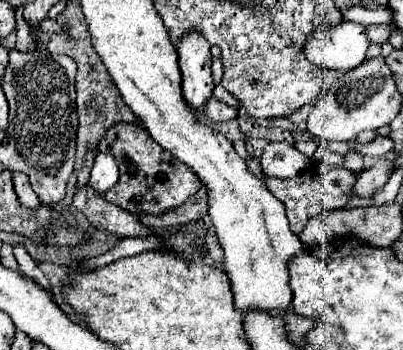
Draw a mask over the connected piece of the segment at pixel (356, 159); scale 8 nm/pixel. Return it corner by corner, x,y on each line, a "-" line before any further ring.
349,150
345,154
345,164
343,166
349,168
351,172
361,172
363,170
363,156
359,152
355,152
355,150

